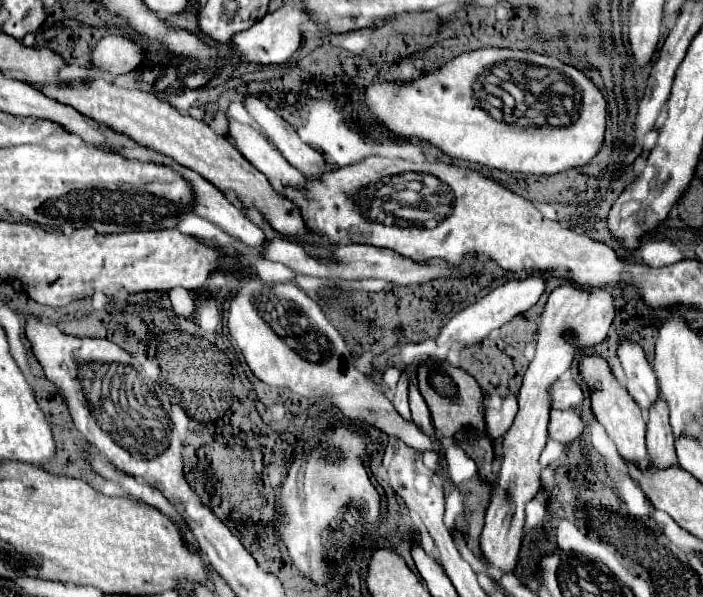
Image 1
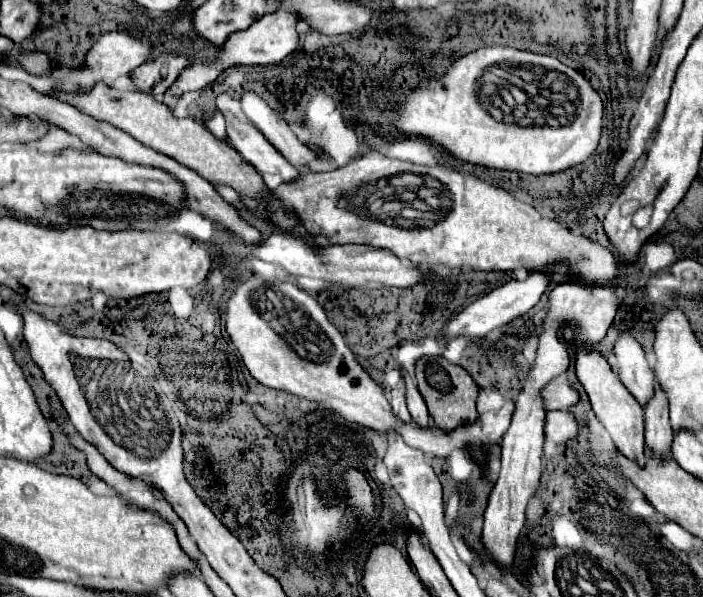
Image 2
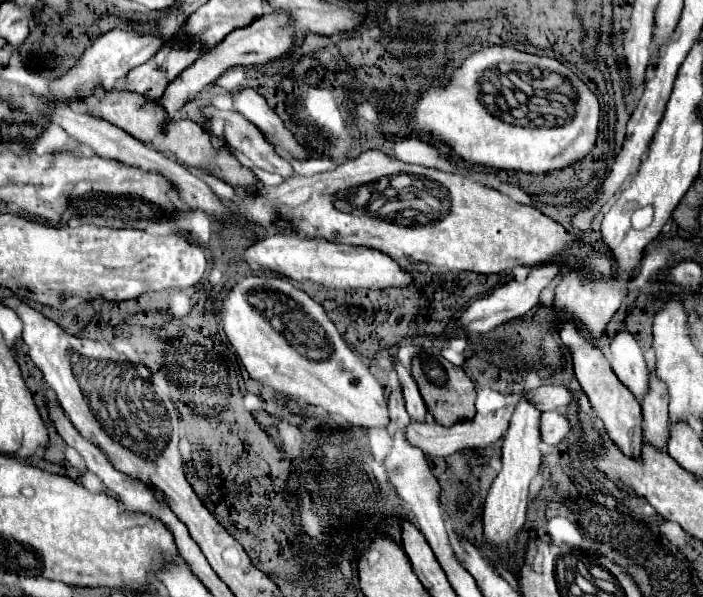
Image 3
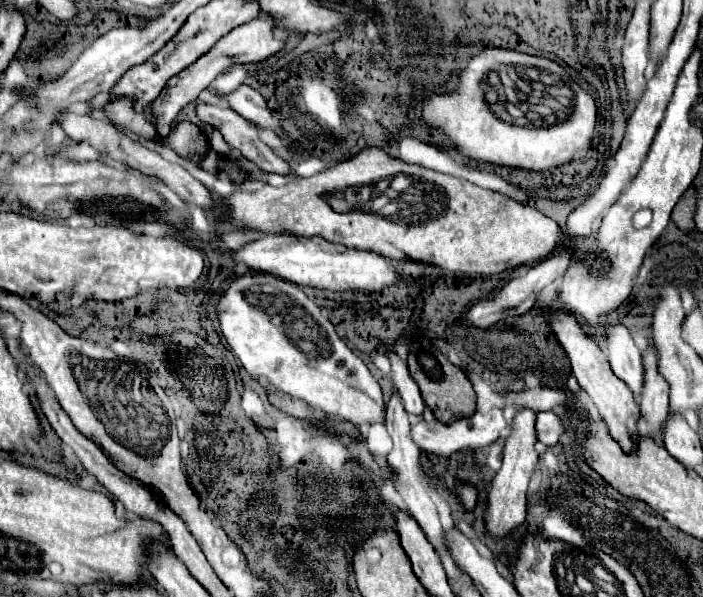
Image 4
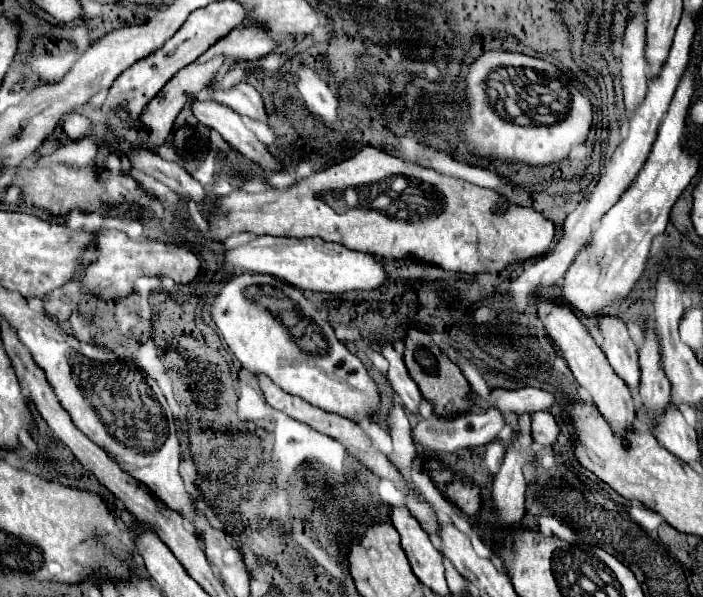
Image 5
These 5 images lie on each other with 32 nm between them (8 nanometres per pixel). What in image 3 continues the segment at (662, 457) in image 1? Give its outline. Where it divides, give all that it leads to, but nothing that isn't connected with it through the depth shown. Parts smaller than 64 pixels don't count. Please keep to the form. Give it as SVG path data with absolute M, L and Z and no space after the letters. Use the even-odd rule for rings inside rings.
M650 370L650 382L648 390L640 402L642 406L642 434L644 440L664 448L664 436L668 436L668 388L666 384L656 376L654 370Z

